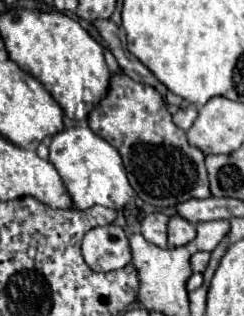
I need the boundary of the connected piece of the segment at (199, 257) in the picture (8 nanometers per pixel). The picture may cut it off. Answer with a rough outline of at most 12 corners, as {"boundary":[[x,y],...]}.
{"boundary":[[195,253],[191,269],[203,273],[209,263],[209,253]]}

